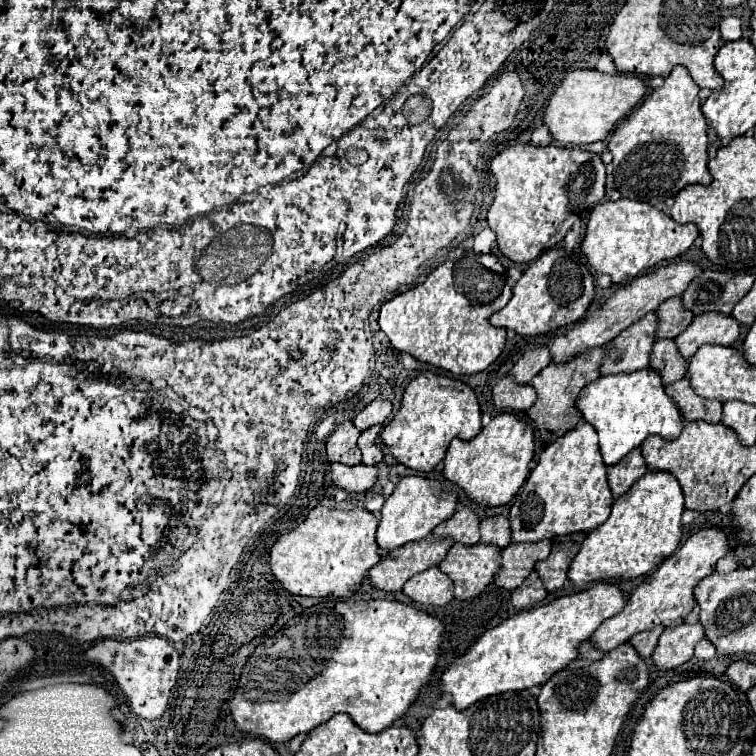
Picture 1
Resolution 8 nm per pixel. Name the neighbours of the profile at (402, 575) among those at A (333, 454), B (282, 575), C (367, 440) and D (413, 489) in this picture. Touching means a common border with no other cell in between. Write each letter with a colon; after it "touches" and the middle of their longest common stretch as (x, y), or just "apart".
A: apart
B: touches (371, 567)
C: apart
D: touches (408, 542)

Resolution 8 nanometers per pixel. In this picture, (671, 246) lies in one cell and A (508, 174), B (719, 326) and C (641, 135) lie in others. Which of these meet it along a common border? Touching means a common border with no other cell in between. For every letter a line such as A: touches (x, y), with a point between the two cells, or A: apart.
A: touches (592, 208)
B: apart
C: touches (643, 202)

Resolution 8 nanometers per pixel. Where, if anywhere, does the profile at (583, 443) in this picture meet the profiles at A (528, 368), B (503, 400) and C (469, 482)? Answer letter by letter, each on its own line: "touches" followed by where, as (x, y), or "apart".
A: apart
B: apart
C: touches (519, 489)

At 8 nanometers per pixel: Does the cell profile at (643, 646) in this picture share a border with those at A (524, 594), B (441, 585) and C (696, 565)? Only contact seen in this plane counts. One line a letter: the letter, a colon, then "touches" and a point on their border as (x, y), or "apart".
A: apart
B: apart
C: touches (646, 630)

